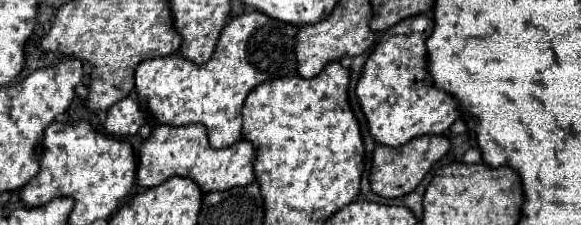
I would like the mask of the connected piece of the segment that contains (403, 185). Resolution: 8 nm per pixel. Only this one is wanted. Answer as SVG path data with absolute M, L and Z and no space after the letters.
M421 135L417 139L411 139L405 147L381 147L377 145L371 159L369 169L369 183L371 191L385 199L395 199L411 193L421 179L427 175L427 171L449 151L449 139L445 135Z

